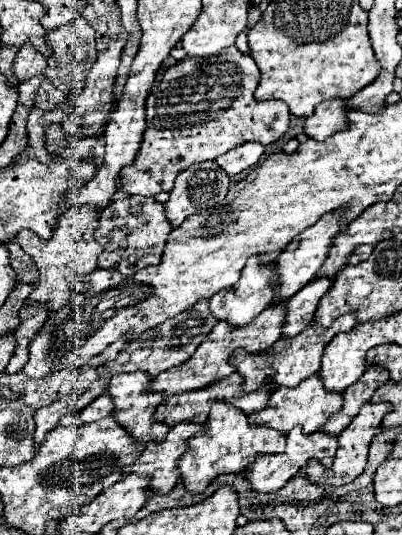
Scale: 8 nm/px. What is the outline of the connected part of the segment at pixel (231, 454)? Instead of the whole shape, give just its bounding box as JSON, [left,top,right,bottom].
[179,403,285,495]

